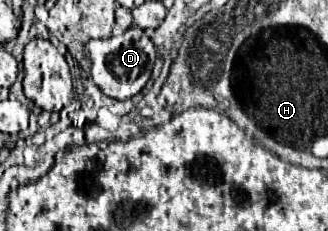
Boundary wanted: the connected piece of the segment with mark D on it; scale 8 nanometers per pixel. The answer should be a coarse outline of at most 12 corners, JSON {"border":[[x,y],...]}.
{"border":[[137,25],[89,41],[79,65],[107,97],[145,87],[155,45]]}

